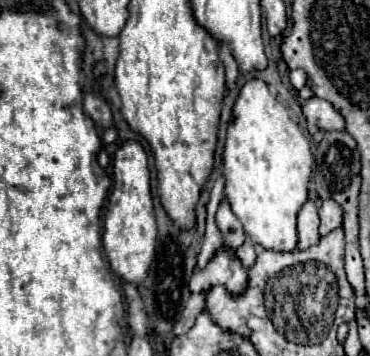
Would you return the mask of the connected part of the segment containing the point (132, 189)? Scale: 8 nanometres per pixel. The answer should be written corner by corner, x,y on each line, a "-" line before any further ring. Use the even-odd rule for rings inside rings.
128,141
114,155
114,189
110,193
102,245
108,255
110,267
126,283
138,285
146,279
156,247
156,219
150,195
150,171
142,145

